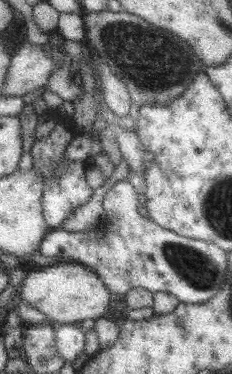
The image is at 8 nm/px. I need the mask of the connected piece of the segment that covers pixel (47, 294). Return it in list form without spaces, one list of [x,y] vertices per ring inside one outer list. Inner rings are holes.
[[[59,262],[57,265],[30,270],[20,288],[21,300],[46,315],[53,325],[75,324],[87,319],[108,316],[108,303],[115,296],[92,269],[80,263]]]

